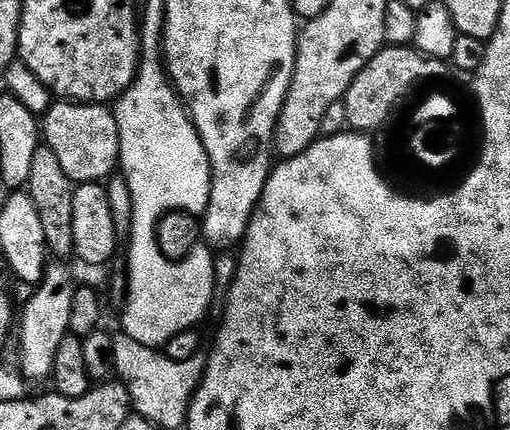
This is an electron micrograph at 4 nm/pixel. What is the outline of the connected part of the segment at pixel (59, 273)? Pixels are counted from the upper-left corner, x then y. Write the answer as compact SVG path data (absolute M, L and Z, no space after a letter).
M53 262L45 269L41 283L32 289L33 297L19 312L19 328L21 324L21 367L19 372L26 381L48 381L53 375L55 350L59 350L59 342L70 335L71 302L75 291L73 276L64 268L64 263Z

